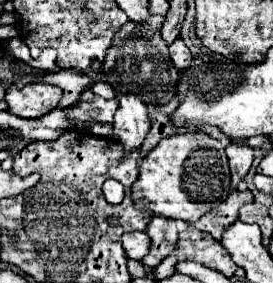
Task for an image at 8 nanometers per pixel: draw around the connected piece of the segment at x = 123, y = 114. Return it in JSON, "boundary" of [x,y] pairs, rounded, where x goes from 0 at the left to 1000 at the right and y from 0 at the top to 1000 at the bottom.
{"boundary":[[[432,329],[440,378],[418,413],[418,491],[454,505],[462,534],[520,512],[542,456],[542,371],[498,329]]]}

